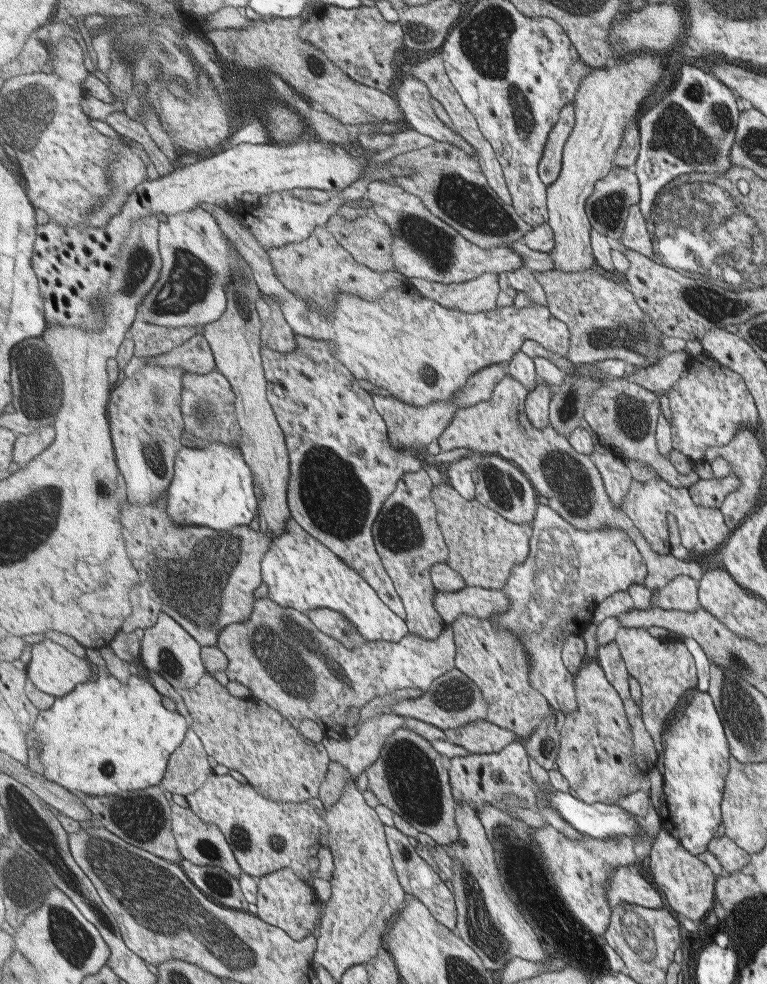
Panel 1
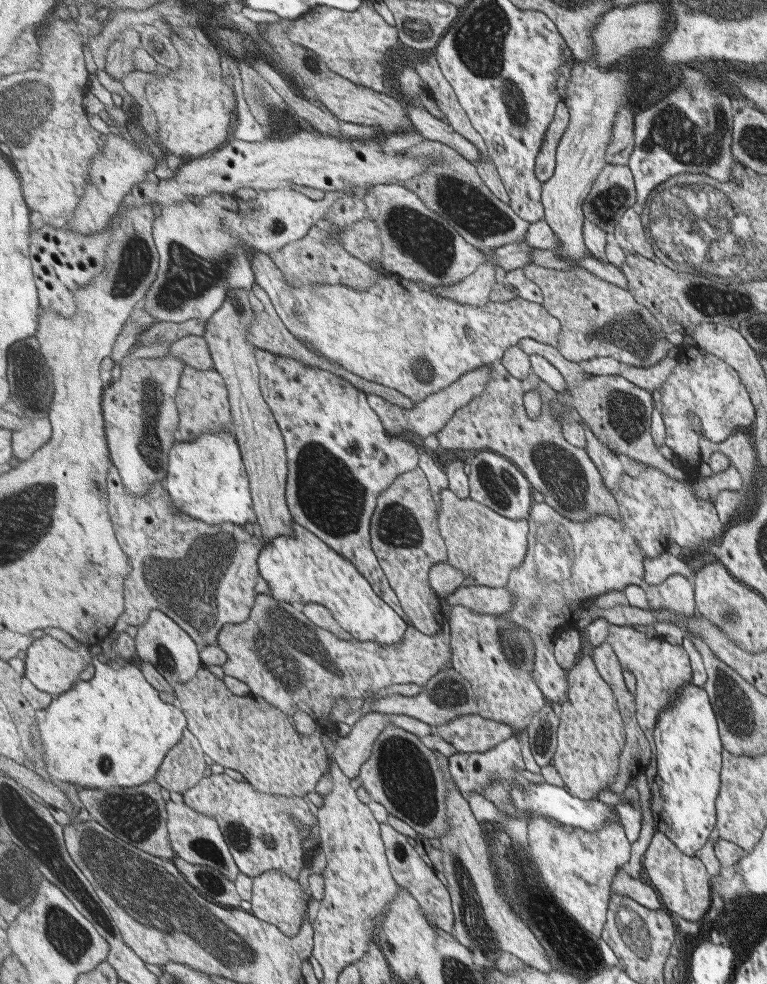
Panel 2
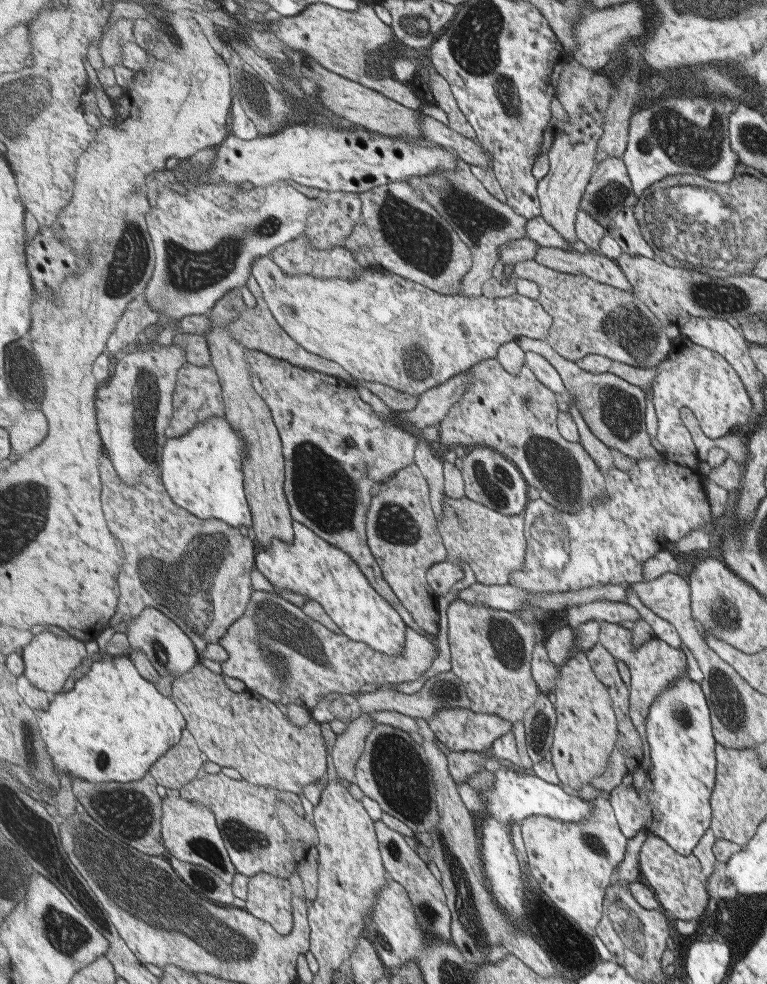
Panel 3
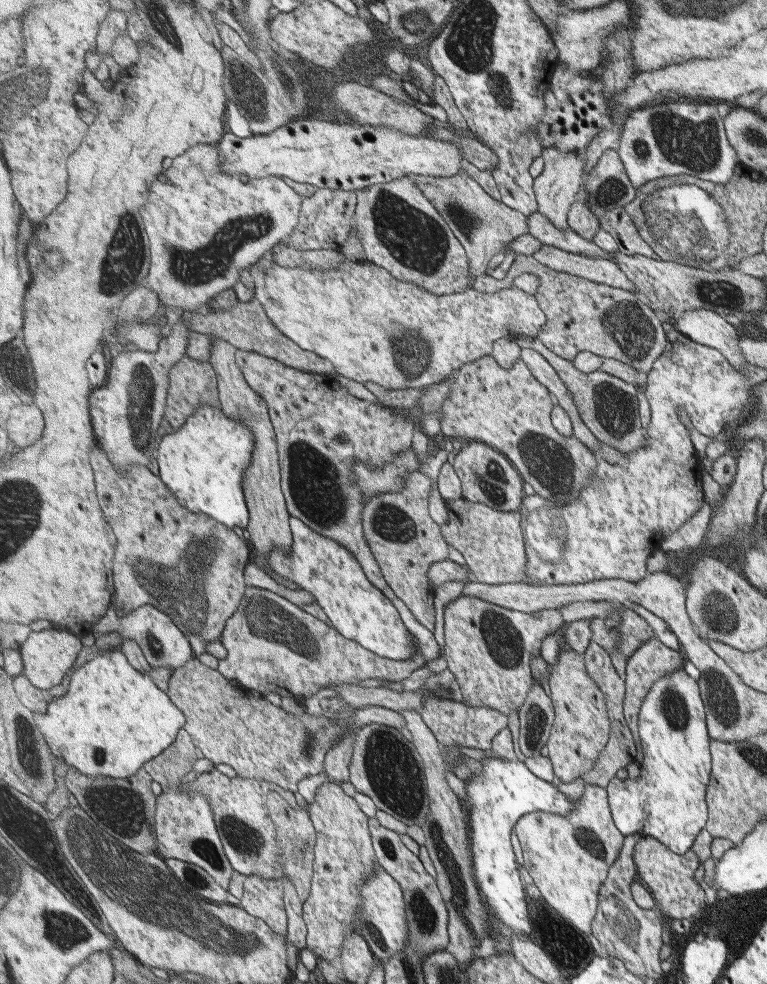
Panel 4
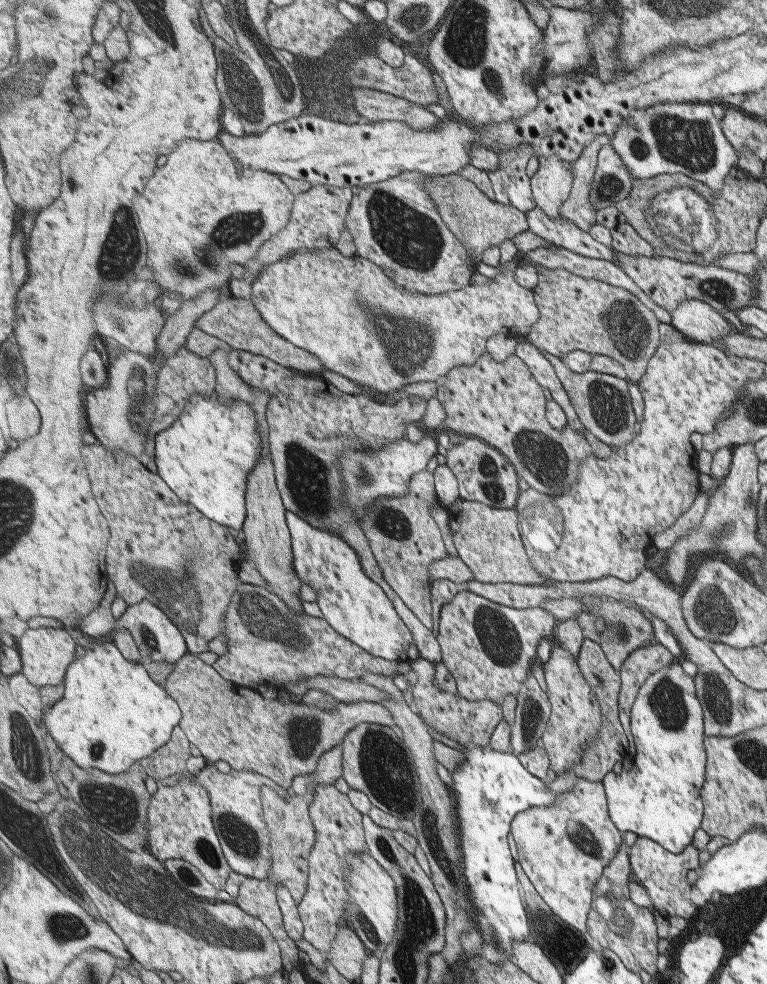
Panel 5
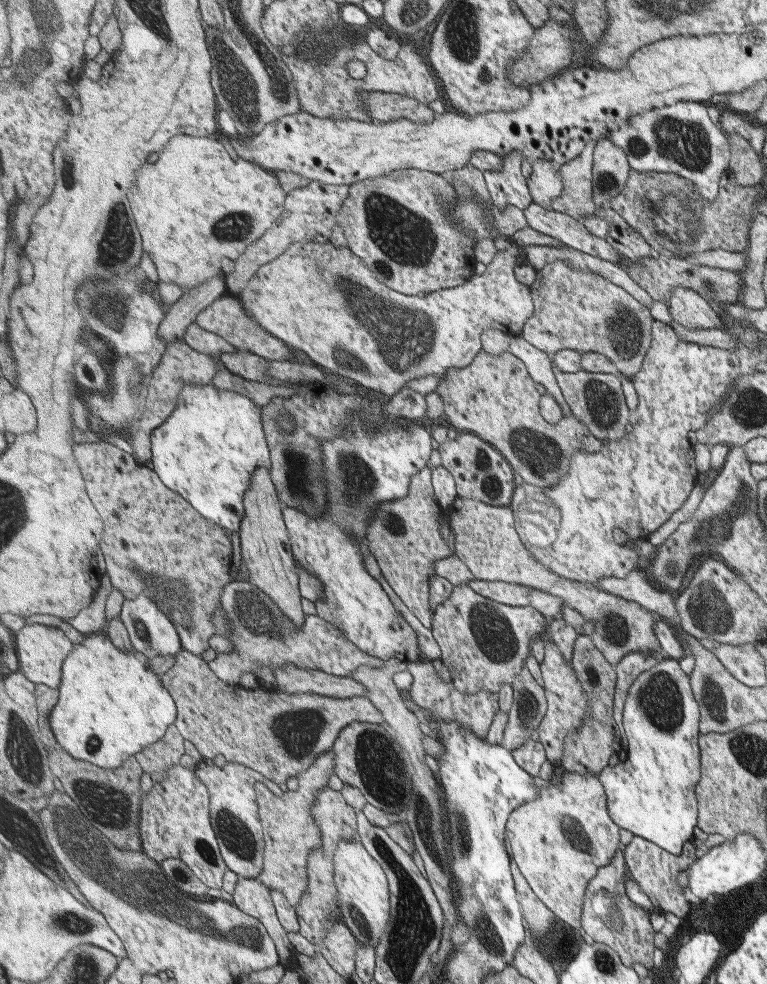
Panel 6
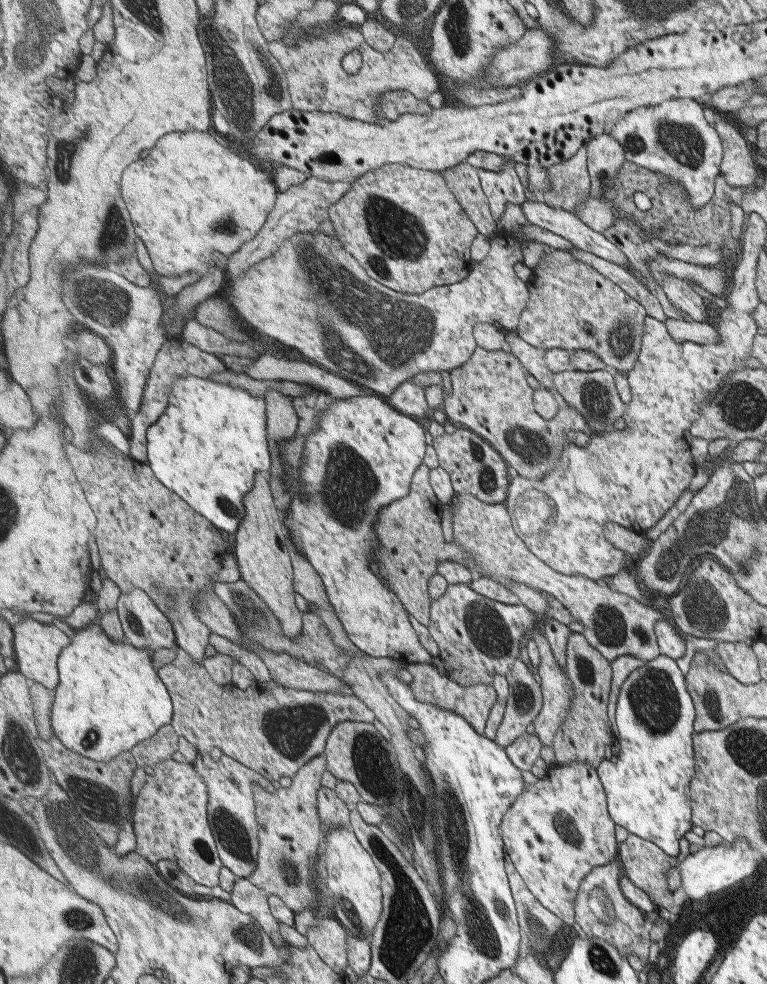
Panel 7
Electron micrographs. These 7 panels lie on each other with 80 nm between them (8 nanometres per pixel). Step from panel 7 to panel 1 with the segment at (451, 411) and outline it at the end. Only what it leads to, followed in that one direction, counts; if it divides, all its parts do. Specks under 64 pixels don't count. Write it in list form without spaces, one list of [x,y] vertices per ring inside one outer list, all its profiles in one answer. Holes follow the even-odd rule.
[[[510,373],[496,384],[493,396],[489,400],[470,407],[460,408],[450,425],[442,432],[437,442],[441,450],[470,448],[481,453],[491,453],[510,460],[529,477],[537,493],[548,499],[548,504],[562,517],[581,530],[597,530],[598,528],[618,528],[624,530],[635,541],[639,553],[643,554],[646,563],[646,579],[644,587],[653,592],[665,587],[677,576],[701,579],[703,570],[695,568],[689,574],[689,561],[677,560],[670,553],[659,556],[650,551],[644,536],[635,528],[635,523],[625,516],[612,501],[606,491],[604,478],[590,455],[580,454],[564,435],[555,432],[548,424],[547,428],[537,428],[529,419],[526,411],[526,400],[531,390],[522,381]]]

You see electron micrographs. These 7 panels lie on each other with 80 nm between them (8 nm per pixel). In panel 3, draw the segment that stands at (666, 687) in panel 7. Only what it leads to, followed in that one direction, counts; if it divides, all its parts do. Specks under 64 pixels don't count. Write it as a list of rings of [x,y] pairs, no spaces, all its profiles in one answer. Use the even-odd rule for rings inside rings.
[[[679,677],[661,693],[650,704],[645,721],[645,740],[649,744],[651,762],[646,774],[647,786],[641,791],[632,786],[618,786],[611,792],[610,799],[615,807],[619,826],[628,839],[635,838],[639,831],[645,829],[648,834],[653,833],[662,838],[675,852],[687,856],[699,842],[703,832],[710,828],[713,811],[710,795],[717,782],[717,756],[714,752],[717,744],[712,735],[707,698],[703,698],[703,692],[699,690],[697,683],[691,682],[689,678]]]

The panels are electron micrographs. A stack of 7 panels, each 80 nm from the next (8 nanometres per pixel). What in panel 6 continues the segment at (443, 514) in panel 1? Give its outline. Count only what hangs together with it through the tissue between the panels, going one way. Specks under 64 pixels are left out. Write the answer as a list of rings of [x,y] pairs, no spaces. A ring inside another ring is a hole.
[[[459,496],[447,508],[446,518],[454,533],[452,546],[476,579],[522,585],[564,598],[565,605],[581,612],[593,624],[595,633],[591,638],[611,664],[616,665],[634,652],[649,653],[660,659],[668,658],[654,635],[654,624],[659,619],[658,616],[632,600],[597,588],[596,584],[565,579],[547,570],[531,556],[531,552],[521,542],[510,507],[485,504],[477,499]]]

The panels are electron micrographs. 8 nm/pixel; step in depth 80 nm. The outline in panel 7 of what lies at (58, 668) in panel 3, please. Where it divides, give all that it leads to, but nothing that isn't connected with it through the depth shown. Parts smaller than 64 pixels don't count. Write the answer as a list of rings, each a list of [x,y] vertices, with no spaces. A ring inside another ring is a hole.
[[[21,618],[19,626],[15,626],[15,650],[14,662],[17,670],[31,680],[40,683],[46,688],[56,690],[59,687],[60,672],[59,659],[63,649],[71,644],[72,638],[63,630],[59,630],[52,623],[41,623],[30,618]]]

